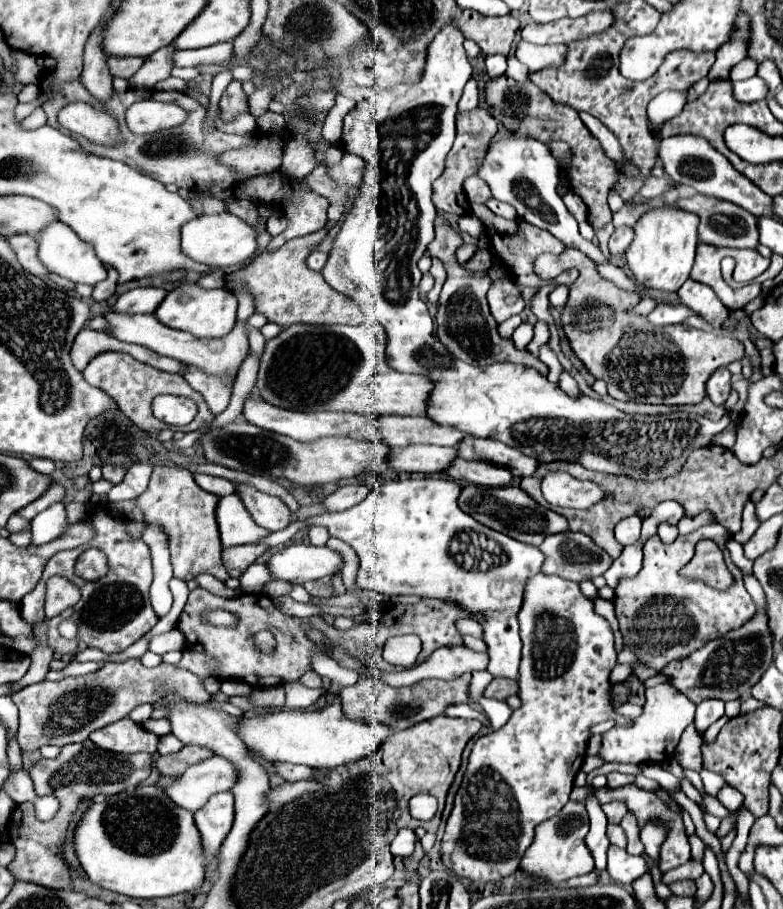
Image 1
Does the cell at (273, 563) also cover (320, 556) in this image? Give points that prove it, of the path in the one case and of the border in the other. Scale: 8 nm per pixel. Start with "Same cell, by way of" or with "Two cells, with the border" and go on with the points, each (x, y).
Same cell, by way of (296, 558)

